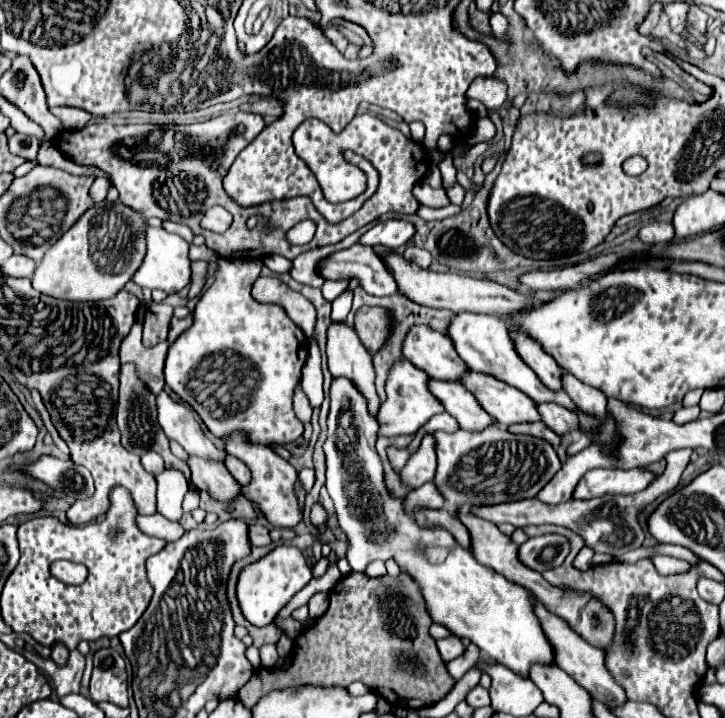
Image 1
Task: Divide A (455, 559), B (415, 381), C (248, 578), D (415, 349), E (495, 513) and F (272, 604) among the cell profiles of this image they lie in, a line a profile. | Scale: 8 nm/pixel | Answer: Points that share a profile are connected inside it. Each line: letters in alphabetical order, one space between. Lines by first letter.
A
B
C F
D
E

